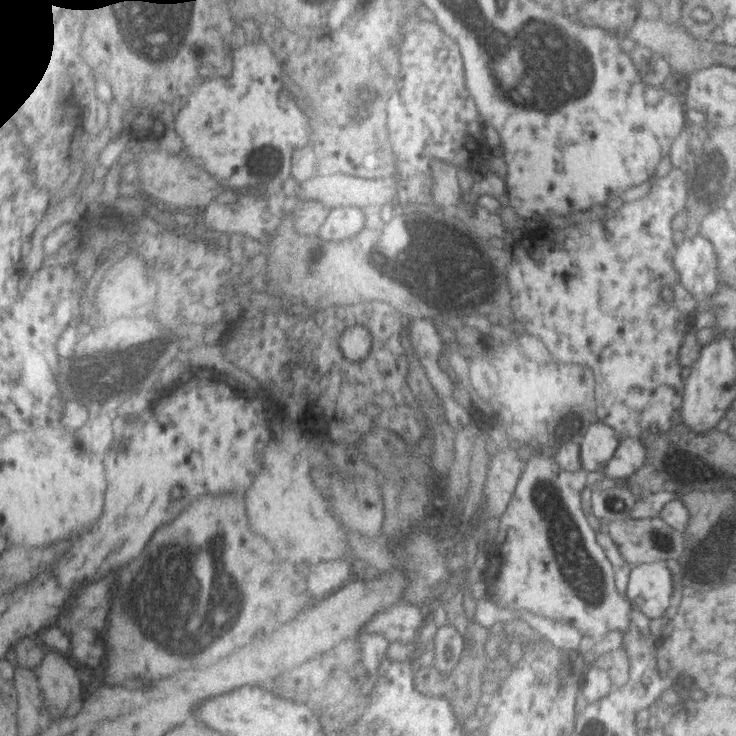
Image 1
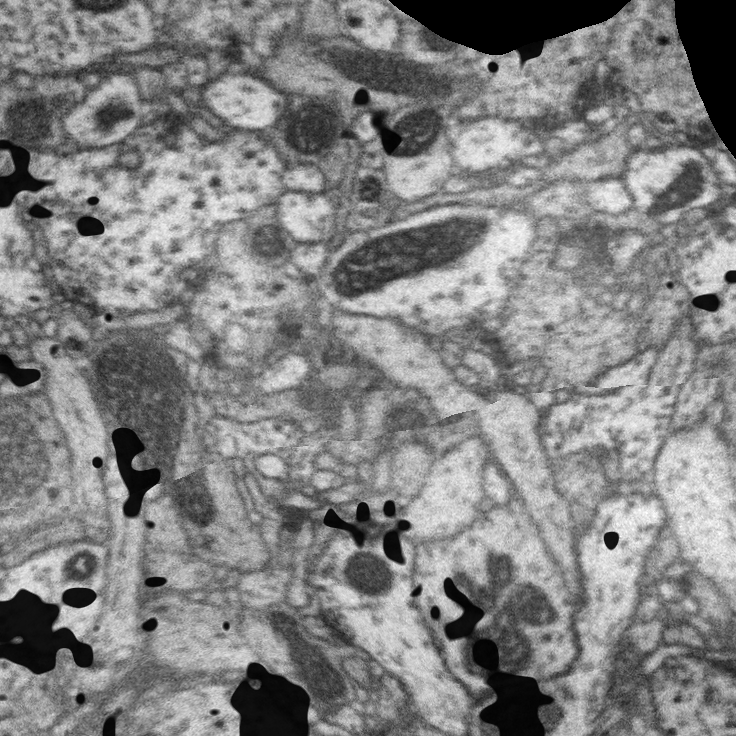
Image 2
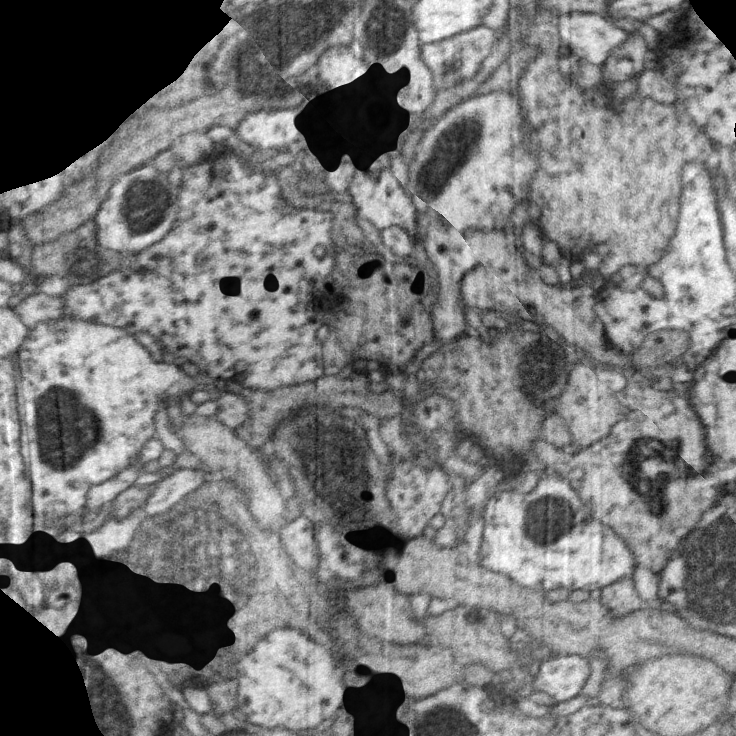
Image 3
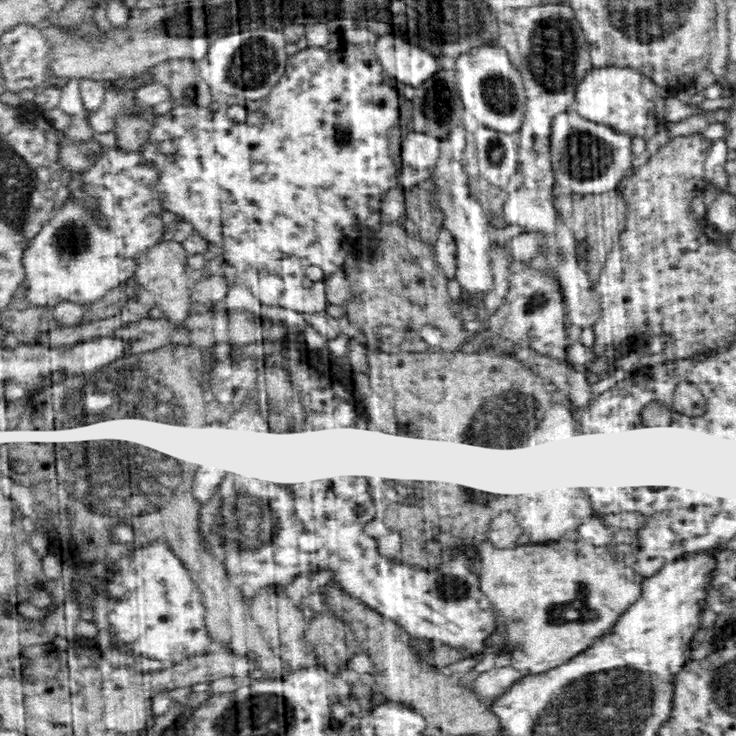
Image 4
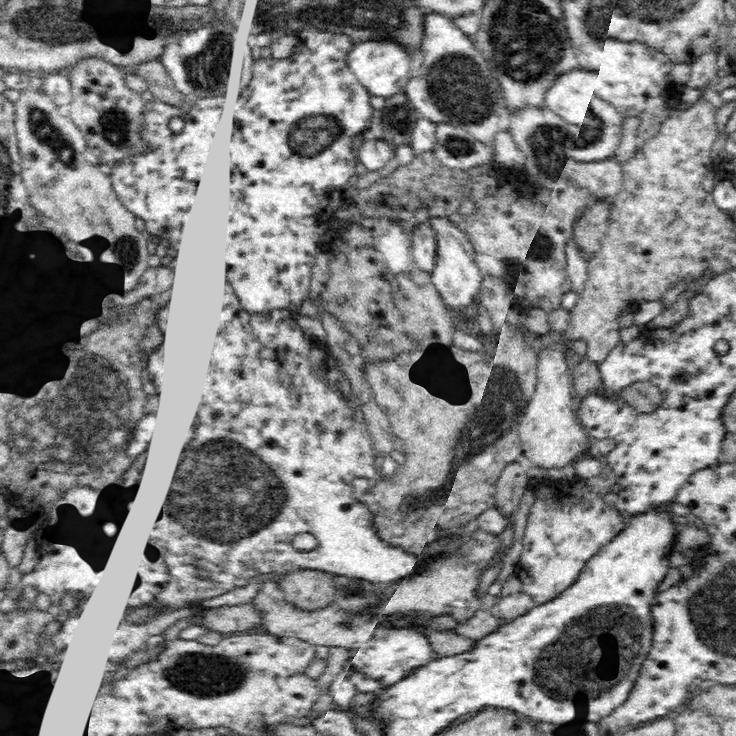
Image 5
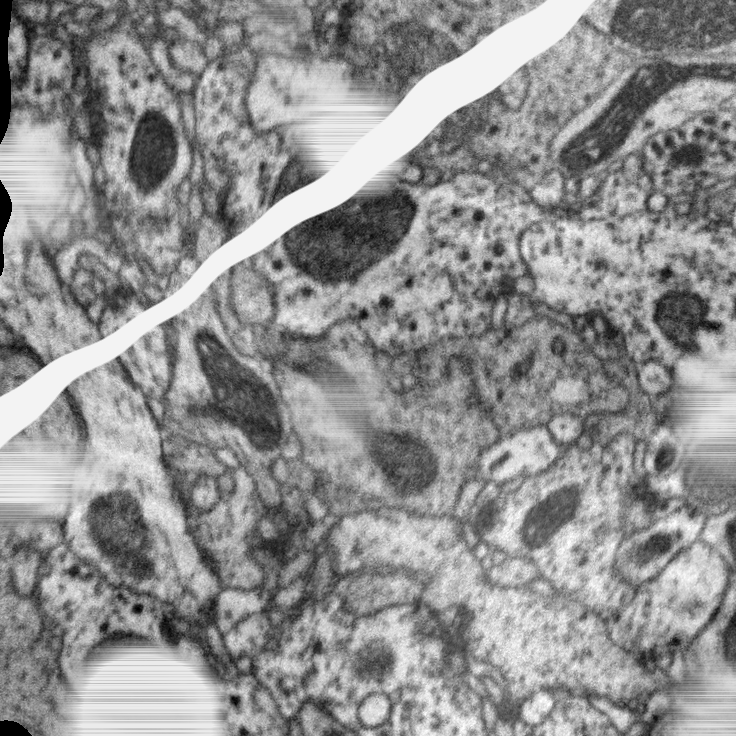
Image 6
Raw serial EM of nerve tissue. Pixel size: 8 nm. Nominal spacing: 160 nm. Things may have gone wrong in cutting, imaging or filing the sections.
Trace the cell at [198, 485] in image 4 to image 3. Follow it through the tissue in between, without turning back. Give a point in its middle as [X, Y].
[299, 537]

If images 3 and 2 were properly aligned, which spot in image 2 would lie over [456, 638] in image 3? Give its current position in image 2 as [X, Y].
[247, 621]

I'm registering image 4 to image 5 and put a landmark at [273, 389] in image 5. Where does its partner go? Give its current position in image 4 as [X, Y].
[283, 381]

